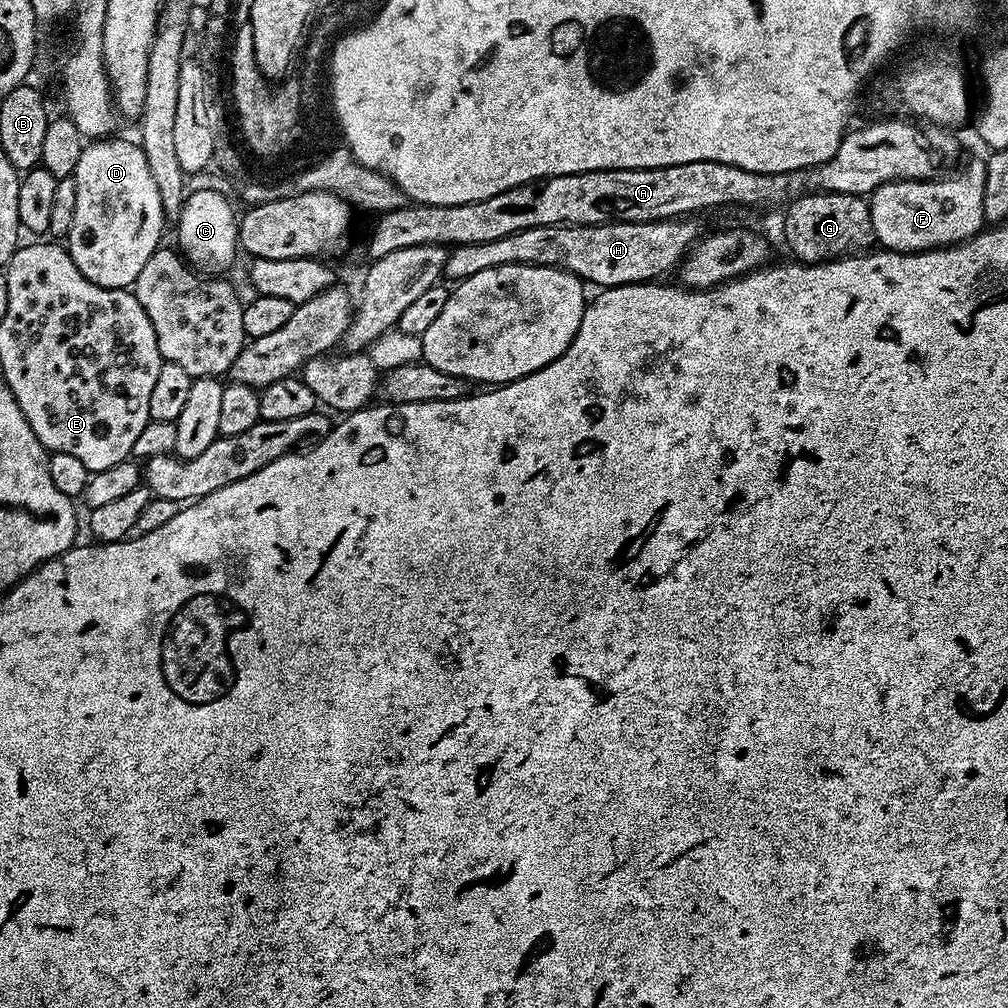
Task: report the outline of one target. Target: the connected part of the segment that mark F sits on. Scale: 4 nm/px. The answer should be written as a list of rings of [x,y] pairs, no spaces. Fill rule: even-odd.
[[[983,159],[972,160],[964,169],[961,170],[957,176],[952,176],[949,180],[945,178],[933,178],[930,180],[895,180],[889,184],[884,184],[881,188],[877,188],[872,193],[869,203],[870,218],[873,220],[873,234],[875,236],[875,243],[881,249],[889,252],[928,252],[931,248],[947,248],[950,244],[960,244],[964,240],[976,235],[985,227],[986,221],[983,212],[983,187],[986,184],[986,170],[987,166]]]

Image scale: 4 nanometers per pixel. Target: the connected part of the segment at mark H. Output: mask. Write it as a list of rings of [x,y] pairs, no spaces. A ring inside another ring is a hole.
[[[692,218],[650,222],[611,220],[609,224],[547,224],[523,228],[494,242],[455,245],[446,258],[444,272],[456,277],[461,273],[473,276],[478,270],[490,270],[494,266],[533,264],[566,270],[589,285],[597,284],[595,287],[600,290],[647,284],[667,277],[664,275],[687,256],[698,239],[694,221]]]

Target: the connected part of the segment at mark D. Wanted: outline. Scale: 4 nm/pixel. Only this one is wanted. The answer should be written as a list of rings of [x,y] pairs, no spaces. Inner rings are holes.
[[[96,138],[85,143],[82,158],[76,167],[76,201],[74,202],[74,222],[66,237],[66,247],[72,255],[74,266],[82,270],[90,282],[103,288],[128,288],[135,285],[146,258],[161,247],[160,235],[164,232],[166,217],[162,210],[162,198],[158,198],[158,185],[146,166],[146,154],[139,143],[117,138]]]

